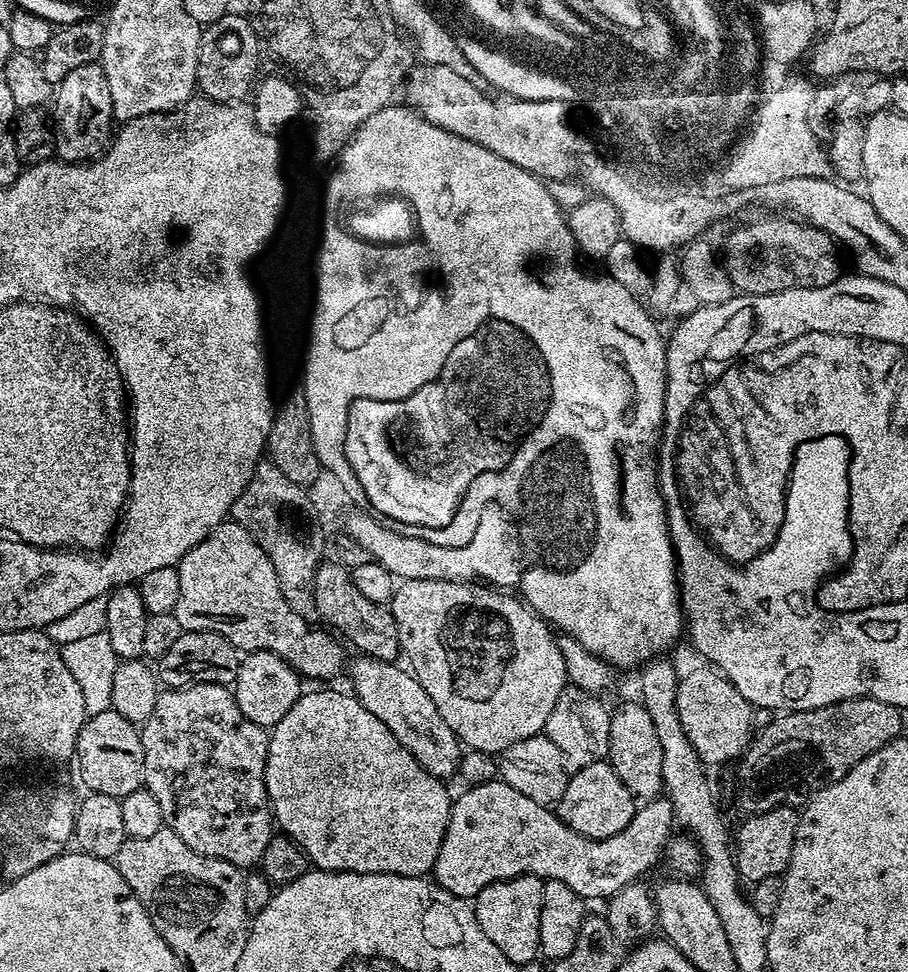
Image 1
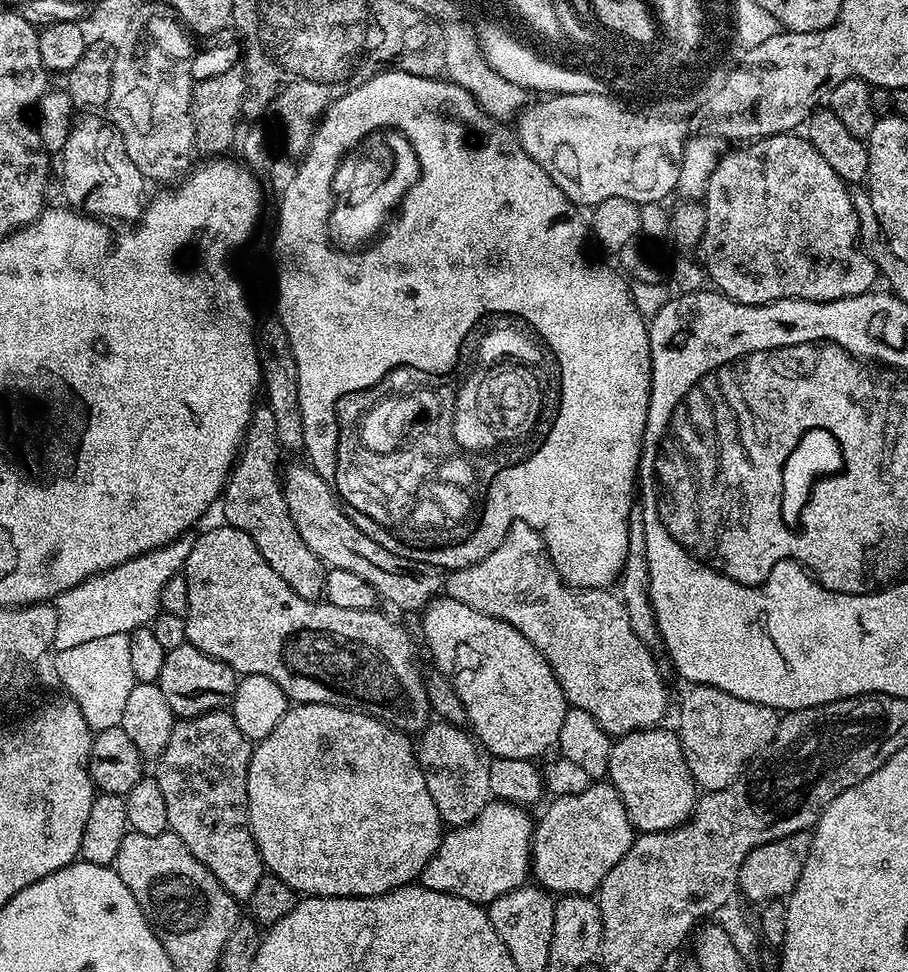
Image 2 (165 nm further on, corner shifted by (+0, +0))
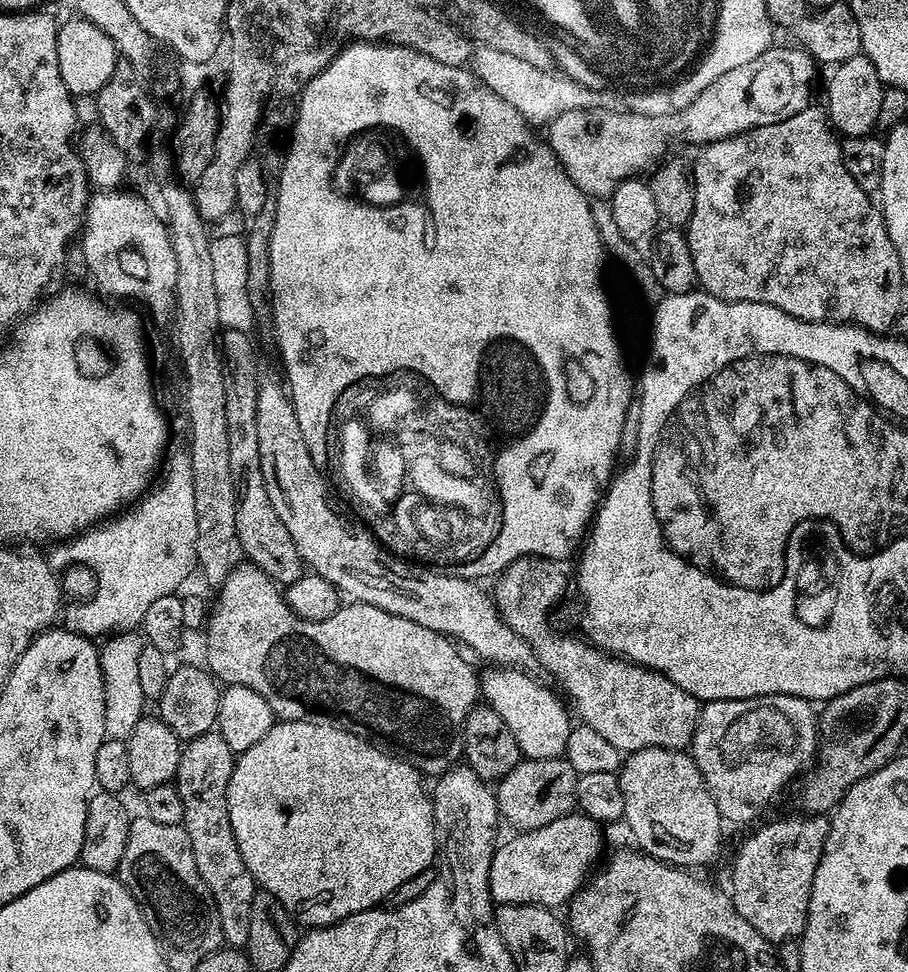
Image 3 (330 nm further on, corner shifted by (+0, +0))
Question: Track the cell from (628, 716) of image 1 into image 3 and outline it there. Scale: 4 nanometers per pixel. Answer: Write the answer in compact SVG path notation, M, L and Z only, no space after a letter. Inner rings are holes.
M647 748L629 752L623 757L620 771L622 802L624 803L623 823L628 824L632 836L636 839L635 847L646 856L663 860L666 864L679 866L685 870L700 870L720 852L720 811L687 751L674 748Z

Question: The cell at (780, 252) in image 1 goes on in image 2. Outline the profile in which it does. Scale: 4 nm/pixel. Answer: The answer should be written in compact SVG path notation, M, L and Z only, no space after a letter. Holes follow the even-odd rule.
M779 132L725 151L710 174L702 203L706 228L698 260L711 287L722 296L740 304L772 304L775 300L830 302L861 296L877 287L876 268L860 248L860 223L849 185L822 158L807 135Z

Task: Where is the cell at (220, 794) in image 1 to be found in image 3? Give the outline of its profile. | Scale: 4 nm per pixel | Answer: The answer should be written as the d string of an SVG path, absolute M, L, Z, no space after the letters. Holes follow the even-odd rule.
M213 730L181 747L174 783L178 798L182 798L182 827L190 838L194 862L198 862L198 874L202 874L202 882L206 882L220 915L223 943L229 948L244 950L250 938L250 906L258 885L250 870L246 870L242 854L238 854L238 842L234 842L234 830L230 826L226 794L235 765L236 756L230 746L226 746L226 738Z

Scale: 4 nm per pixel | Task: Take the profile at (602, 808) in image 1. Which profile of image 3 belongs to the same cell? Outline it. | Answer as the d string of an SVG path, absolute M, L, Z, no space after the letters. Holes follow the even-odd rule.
M569 814L529 832L512 834L516 836L505 844L503 841L490 862L488 885L493 901L497 905L537 904L553 910L563 909L584 887L586 877L605 855L604 832L596 820L583 814Z

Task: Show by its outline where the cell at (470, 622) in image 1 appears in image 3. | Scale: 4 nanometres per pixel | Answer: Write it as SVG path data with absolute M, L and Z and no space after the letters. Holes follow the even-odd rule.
M492 666L487 670L488 673L480 676L483 703L492 708L494 714L502 718L502 722L506 722L506 727L510 729L510 734L514 734L514 742L518 742L521 753L530 760L563 757L570 730L574 726L565 701L551 687L548 689L539 684L536 678L518 668Z

